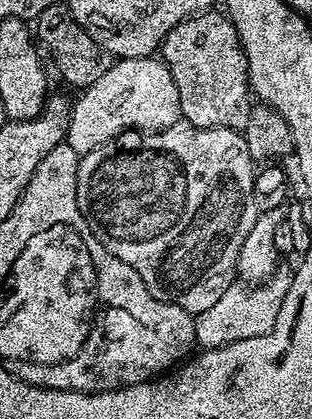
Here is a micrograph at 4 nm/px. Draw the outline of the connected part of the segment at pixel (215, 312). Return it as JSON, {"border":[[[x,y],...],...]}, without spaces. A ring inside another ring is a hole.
{"border":[[[277,268],[263,283],[245,287],[233,283],[214,303],[214,307],[206,307],[206,311],[195,314],[196,345],[204,349],[217,349],[240,339],[254,339],[258,335],[266,335],[270,327],[274,327],[274,319],[278,319],[278,311],[282,311],[282,299],[286,299],[286,291],[290,291],[293,270]]]}

